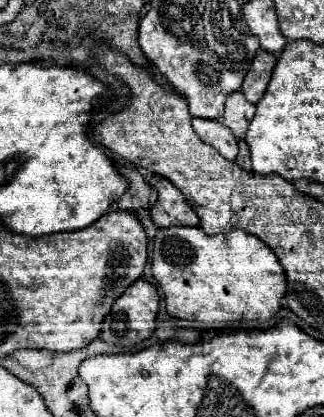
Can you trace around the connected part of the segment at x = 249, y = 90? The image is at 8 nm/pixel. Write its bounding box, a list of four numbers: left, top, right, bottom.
[241,50,275,104]

